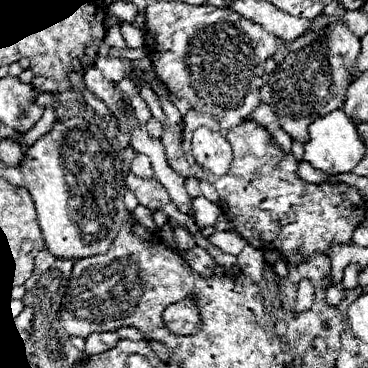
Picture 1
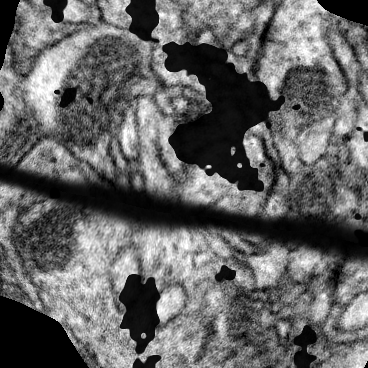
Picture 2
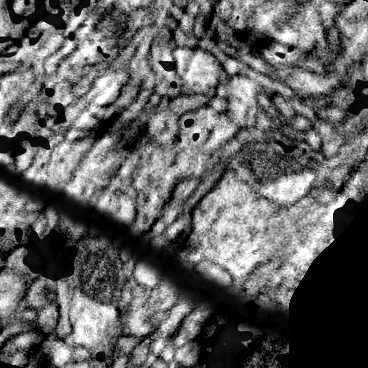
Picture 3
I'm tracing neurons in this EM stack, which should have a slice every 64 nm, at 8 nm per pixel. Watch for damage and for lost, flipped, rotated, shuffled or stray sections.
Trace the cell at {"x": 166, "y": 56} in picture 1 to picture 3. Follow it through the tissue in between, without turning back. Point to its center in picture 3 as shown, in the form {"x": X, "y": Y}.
{"x": 6, "y": 105}

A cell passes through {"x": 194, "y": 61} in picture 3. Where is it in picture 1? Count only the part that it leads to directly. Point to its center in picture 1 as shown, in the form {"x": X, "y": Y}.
{"x": 335, "y": 148}

